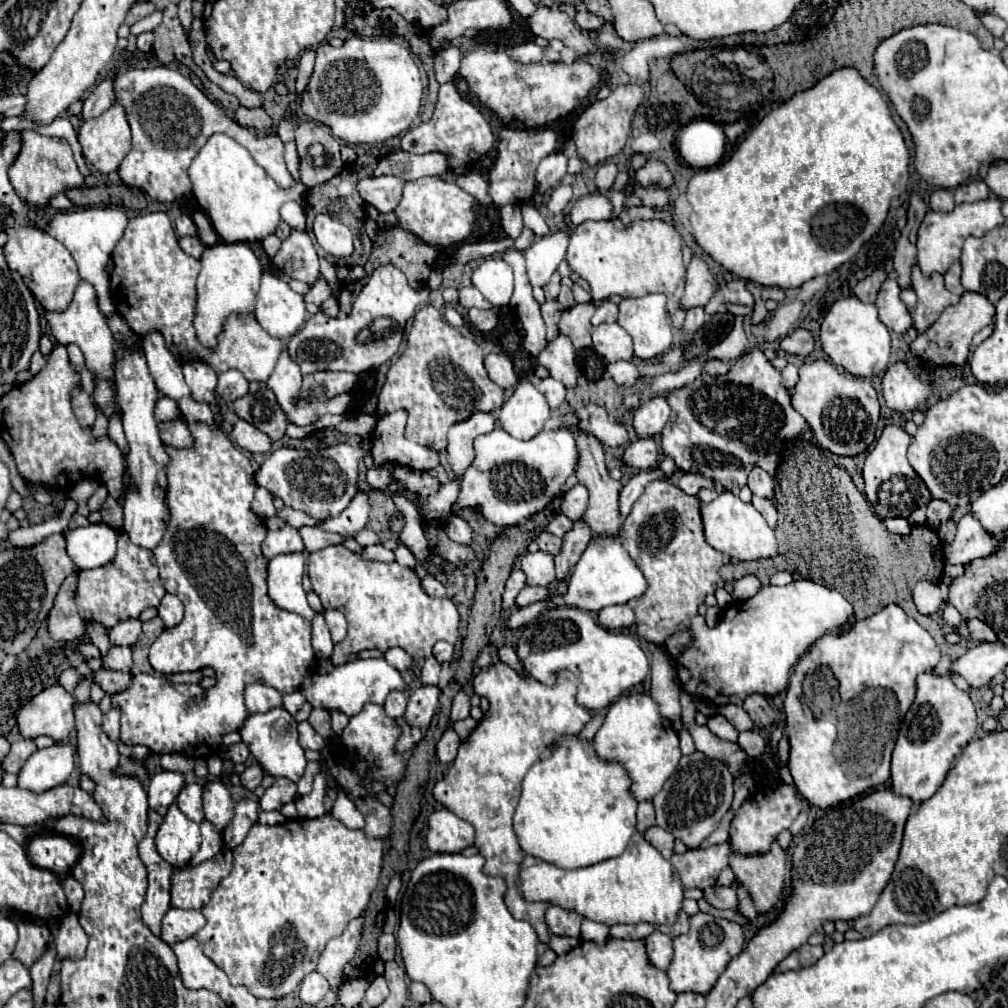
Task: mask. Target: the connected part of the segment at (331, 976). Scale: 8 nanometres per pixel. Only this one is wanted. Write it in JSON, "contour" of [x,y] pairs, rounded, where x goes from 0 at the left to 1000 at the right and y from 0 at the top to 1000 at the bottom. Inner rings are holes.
{"contour":[[[361,909],[351,911],[343,919],[339,929],[329,931],[323,937],[321,944],[317,946],[315,956],[313,956],[313,964],[323,968],[327,978],[337,978],[341,974],[341,958],[351,950],[351,946],[355,942],[359,921],[361,921]]]}

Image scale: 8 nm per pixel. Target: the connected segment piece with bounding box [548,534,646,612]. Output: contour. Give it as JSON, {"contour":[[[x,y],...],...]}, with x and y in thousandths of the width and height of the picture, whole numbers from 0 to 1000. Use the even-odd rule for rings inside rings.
{"contour":[[[617,530],[611,534],[589,534],[573,560],[567,565],[565,577],[563,577],[563,587],[559,591],[554,591],[554,577],[550,576],[545,580],[547,592],[544,597],[545,603],[557,600],[575,603],[575,605],[585,605],[593,607],[599,601],[607,599],[621,599],[627,593],[635,593],[641,587],[641,573],[633,565],[633,562],[627,558],[623,548],[617,542]]]}

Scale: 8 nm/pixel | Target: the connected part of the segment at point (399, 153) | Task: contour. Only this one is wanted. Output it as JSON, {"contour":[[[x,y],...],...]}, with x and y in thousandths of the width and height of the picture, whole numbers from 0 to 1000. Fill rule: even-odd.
{"contour":[[[389,149],[375,161],[371,175],[395,175],[399,179],[413,179],[419,175],[440,173],[444,169],[442,155],[437,151],[427,153],[407,153],[401,149]]]}

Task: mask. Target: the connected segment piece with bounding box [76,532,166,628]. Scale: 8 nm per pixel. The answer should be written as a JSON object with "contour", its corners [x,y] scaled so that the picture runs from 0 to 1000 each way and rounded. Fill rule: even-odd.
{"contour":[[[121,528],[117,534],[117,550],[107,562],[77,567],[75,601],[79,603],[83,615],[99,617],[105,623],[111,623],[119,615],[137,613],[139,607],[145,603],[157,603],[163,589],[165,585],[157,571],[153,550],[131,540],[125,528]]]}

